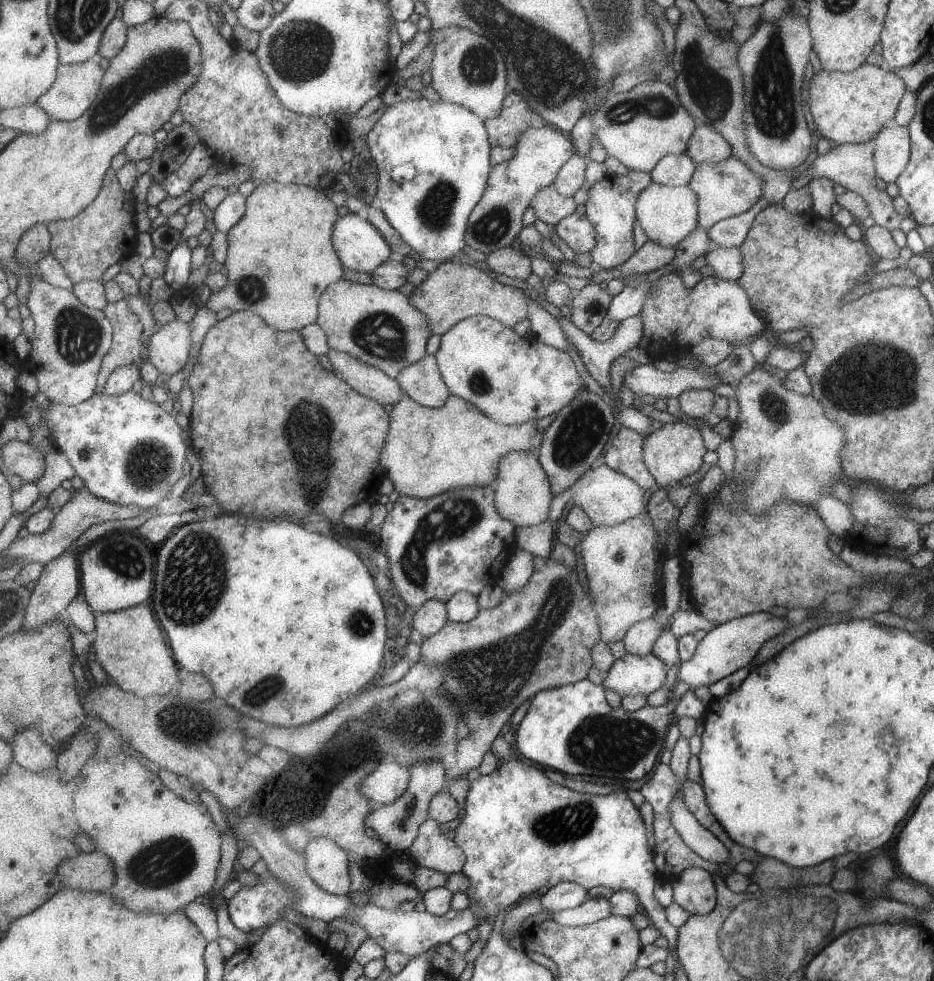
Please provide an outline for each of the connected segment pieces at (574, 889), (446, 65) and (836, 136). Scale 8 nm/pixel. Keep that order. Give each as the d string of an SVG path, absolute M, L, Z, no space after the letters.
M559 883L539 896L540 905L551 913L564 911L585 901L585 893L584 888L578 884Z
M458 26L432 29L429 42L434 45L431 84L440 100L462 106L483 120L497 117L509 90L503 58L493 43L483 35Z
M863 63L846 73L820 69L809 75L809 119L816 132L832 145L867 142L883 128L885 120L893 119L903 90L903 80L884 66Z

